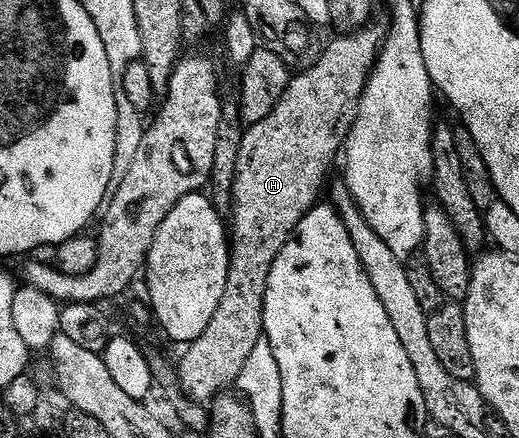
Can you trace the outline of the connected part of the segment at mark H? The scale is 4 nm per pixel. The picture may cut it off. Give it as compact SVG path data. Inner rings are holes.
M370 22L364 28L357 32L338 35L338 40L333 40L321 52L321 57L317 61L314 59L304 70L292 77L287 86L287 90L283 94L283 98L279 98L279 102L275 106L275 110L271 110L271 114L267 114L267 118L263 118L263 122L258 124L250 124L244 129L241 137L241 145L239 146L239 162L237 163L237 173L235 174L235 182L233 183L233 211L231 213L231 247L229 250L229 273L227 274L227 290L223 290L223 302L219 302L219 310L215 310L215 318L211 318L211 322L207 325L207 330L203 330L203 334L199 334L199 338L194 344L188 345L184 349L185 357L176 365L178 377L181 380L181 388L186 395L193 400L200 402L212 402L222 395L226 390L232 389L238 383L240 375L243 371L243 366L247 363L247 358L254 352L255 346L263 339L265 323L263 322L263 314L265 313L265 295L267 294L267 278L271 278L271 266L275 266L275 258L279 258L279 254L283 250L283 246L287 246L287 242L293 237L293 232L299 226L299 222L312 208L317 207L322 199L321 191L325 188L325 179L329 176L329 163L333 159L342 155L346 140L349 139L351 130L355 126L355 118L357 111L361 105L361 99L365 93L365 87L369 81L369 75L373 72L373 67L377 65L377 55L381 53L381 48L385 44L386 29L380 28L376 22Z

